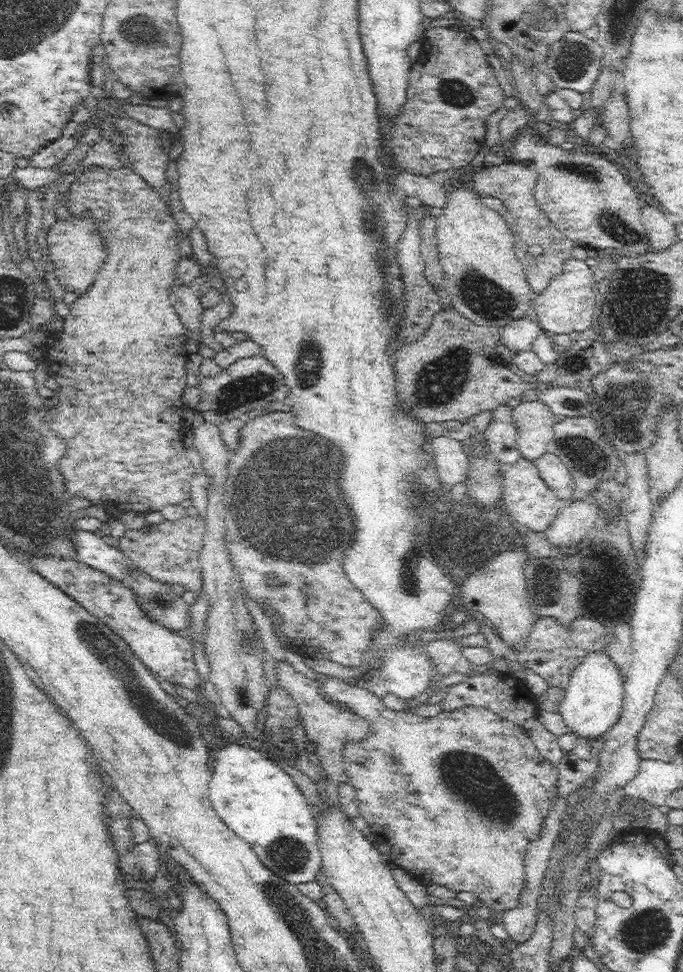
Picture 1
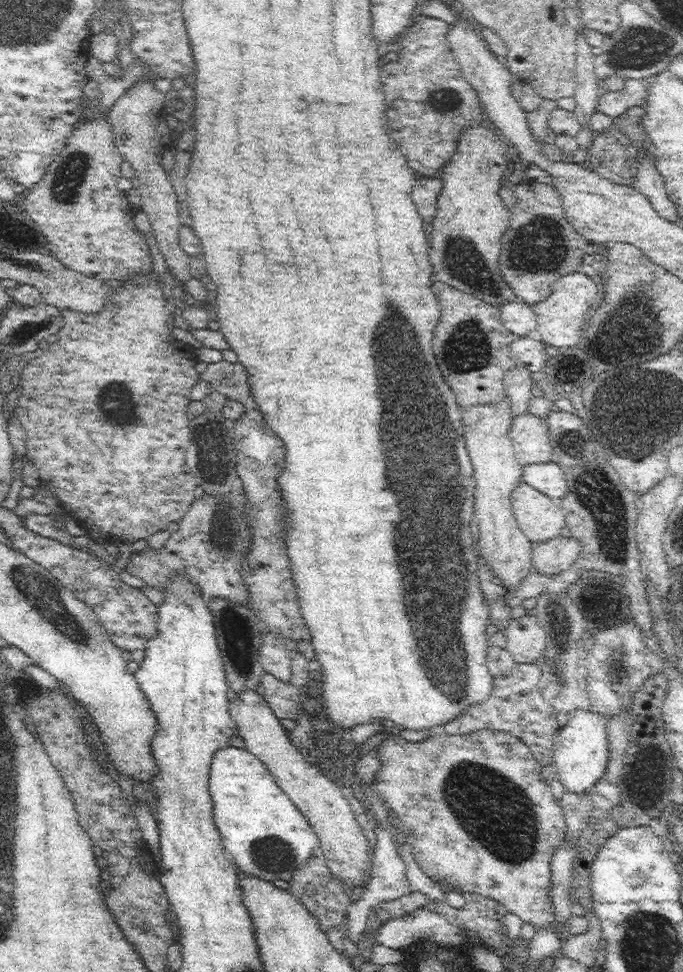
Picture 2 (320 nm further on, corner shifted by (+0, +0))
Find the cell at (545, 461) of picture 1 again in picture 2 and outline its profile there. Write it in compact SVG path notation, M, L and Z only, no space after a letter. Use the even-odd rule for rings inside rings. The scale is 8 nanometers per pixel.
M556 460L523 466L522 480L557 501L569 491L564 467Z

